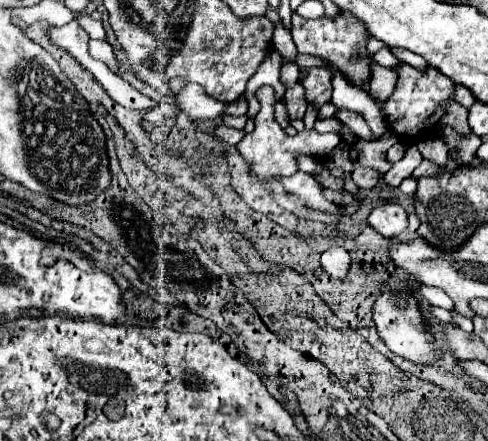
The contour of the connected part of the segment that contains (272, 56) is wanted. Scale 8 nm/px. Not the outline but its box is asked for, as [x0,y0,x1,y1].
[245,49,285,119]

